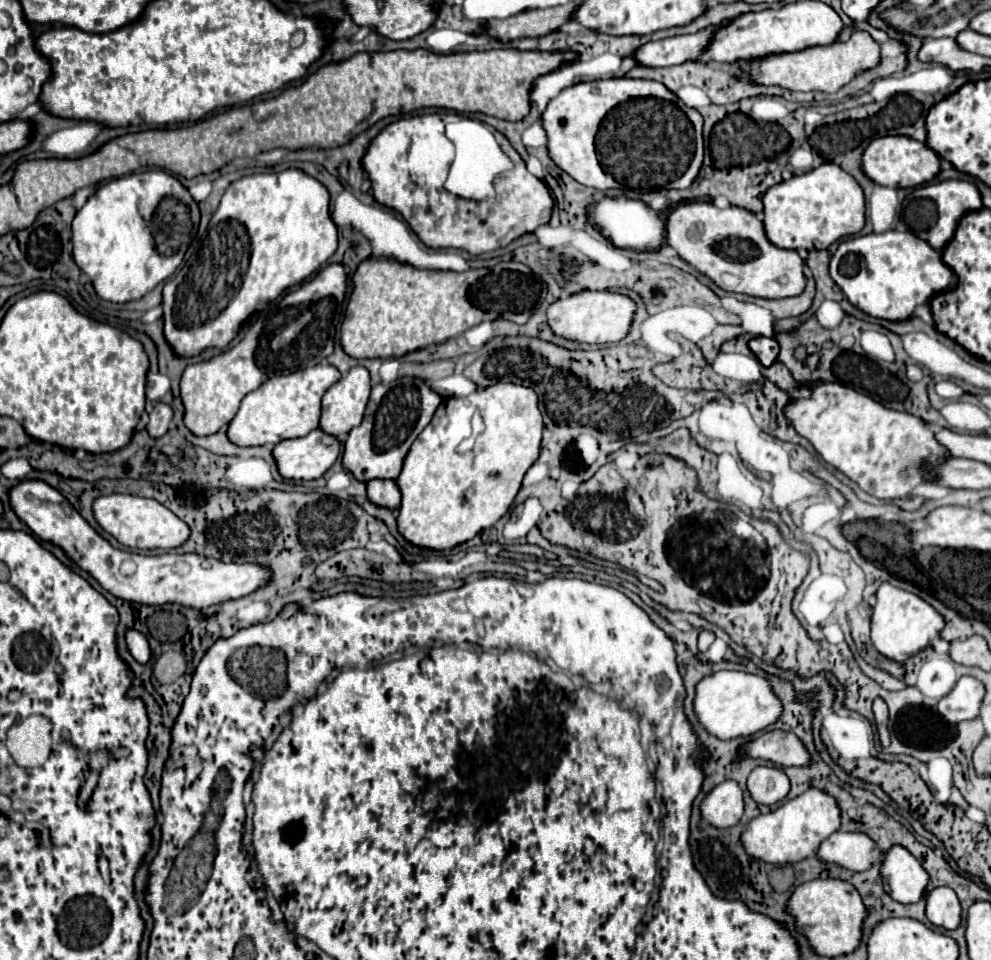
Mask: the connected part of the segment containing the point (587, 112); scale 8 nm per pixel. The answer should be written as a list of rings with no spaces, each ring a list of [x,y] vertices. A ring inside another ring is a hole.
[[[610,78],[564,88],[542,114],[550,158],[566,174],[596,190],[688,188],[704,162],[704,118],[654,80]]]

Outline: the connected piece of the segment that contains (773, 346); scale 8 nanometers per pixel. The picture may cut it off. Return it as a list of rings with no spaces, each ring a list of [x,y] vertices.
[[[764,336],[752,338],[748,342],[748,346],[758,356],[758,360],[762,362],[762,366],[770,366],[778,358],[778,350],[780,348],[778,348],[778,342],[774,338],[764,338]]]

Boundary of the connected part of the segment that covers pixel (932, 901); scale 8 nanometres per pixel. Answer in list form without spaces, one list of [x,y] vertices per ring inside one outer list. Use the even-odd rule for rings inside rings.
[[[934,888],[926,898],[926,916],[934,926],[954,930],[962,922],[962,906],[952,888]]]

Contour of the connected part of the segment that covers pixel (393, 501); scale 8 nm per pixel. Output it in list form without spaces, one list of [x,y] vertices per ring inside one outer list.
[[[370,480],[366,486],[368,486],[368,498],[376,506],[384,506],[384,508],[400,506],[402,494],[394,480]]]

